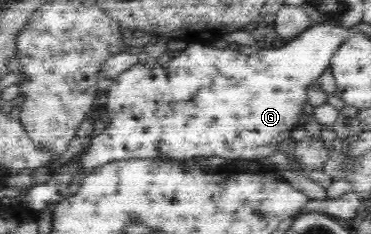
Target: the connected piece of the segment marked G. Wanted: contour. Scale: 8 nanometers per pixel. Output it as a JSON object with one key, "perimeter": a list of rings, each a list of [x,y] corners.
{"perimeter":[[[315,24],[299,36],[286,41],[280,48],[259,50],[257,54],[245,56],[239,51],[217,48],[209,44],[191,43],[167,64],[155,64],[153,68],[138,63],[113,79],[113,84],[105,92],[107,102],[104,108],[111,124],[99,127],[89,146],[81,153],[75,168],[60,165],[53,172],[54,178],[47,183],[36,184],[19,194],[22,209],[38,213],[68,197],[76,179],[85,178],[94,168],[119,160],[131,158],[175,158],[187,160],[195,156],[217,156],[227,160],[252,161],[269,158],[279,150],[281,142],[289,138],[289,131],[301,126],[303,106],[307,102],[308,87],[317,81],[330,66],[331,58],[353,34],[350,28],[334,24]]]}

